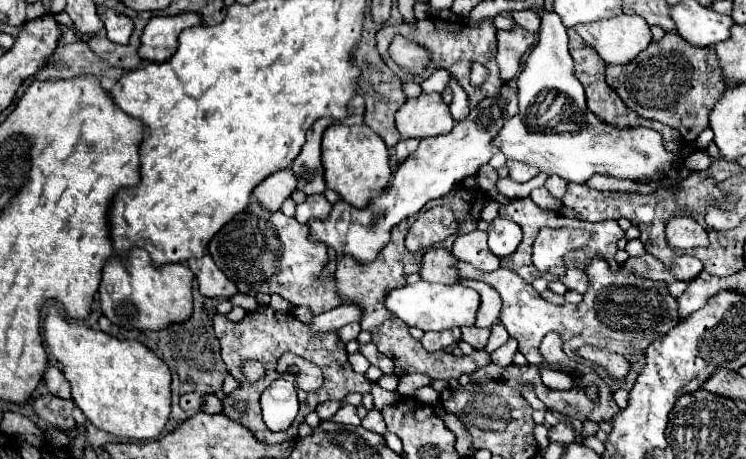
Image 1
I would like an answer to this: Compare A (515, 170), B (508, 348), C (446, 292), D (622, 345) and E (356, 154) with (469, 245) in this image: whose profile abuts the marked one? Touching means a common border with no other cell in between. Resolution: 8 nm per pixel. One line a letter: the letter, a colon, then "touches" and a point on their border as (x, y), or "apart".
A: apart
B: apart
C: apart
D: touches (477, 267)
E: apart

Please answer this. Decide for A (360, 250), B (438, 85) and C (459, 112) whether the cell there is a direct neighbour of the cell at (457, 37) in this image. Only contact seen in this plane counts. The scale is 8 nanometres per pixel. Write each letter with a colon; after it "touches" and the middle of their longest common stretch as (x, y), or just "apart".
A: touches (483, 99)
B: touches (435, 71)
C: touches (465, 92)

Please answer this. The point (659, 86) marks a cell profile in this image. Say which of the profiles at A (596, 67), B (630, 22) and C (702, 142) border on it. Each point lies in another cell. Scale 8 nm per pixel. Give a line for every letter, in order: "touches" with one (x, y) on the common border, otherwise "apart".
A: touches (636, 112)
B: touches (631, 59)
C: touches (699, 133)

